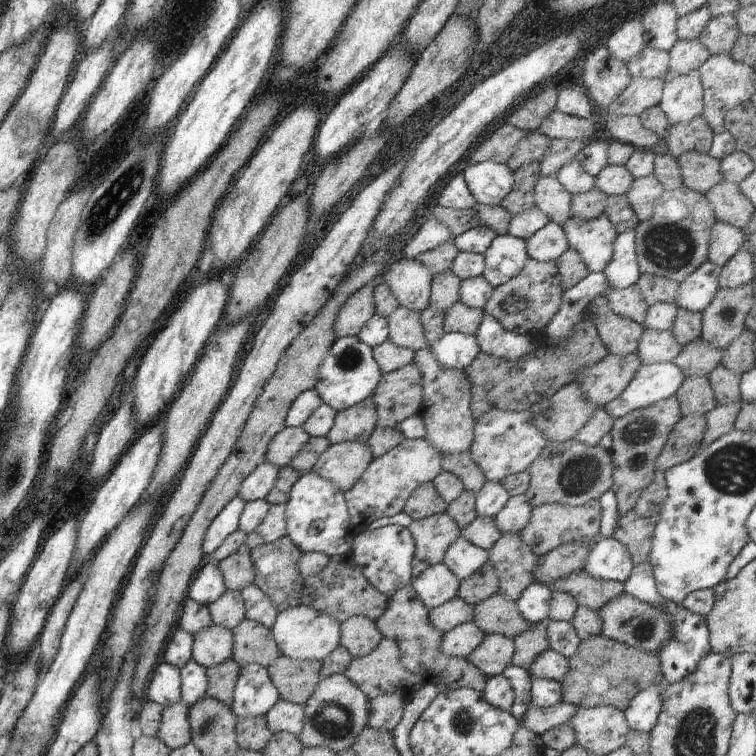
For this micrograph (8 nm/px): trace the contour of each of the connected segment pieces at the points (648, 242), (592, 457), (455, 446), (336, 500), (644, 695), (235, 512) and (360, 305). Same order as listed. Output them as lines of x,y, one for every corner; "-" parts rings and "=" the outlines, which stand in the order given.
684,185
673,191
665,191
656,200
652,216
639,221
635,227
639,269
642,273
682,284
689,274
709,260
710,234
716,221
705,194
=
575,438
566,442
549,442
527,471
530,480
525,495
532,507
550,503
582,506
589,500
599,500
602,494
612,489
614,482
610,450
599,444
588,446
=
428,348
415,351
413,363
422,374
423,398
418,413
425,424
426,440
442,454
456,454
469,450
474,438
475,417
471,410
471,384
462,370
442,368
434,352
=
313,471
301,475
290,490
285,515
286,534
302,552
322,553
330,558
350,552
356,529
351,523
344,492
336,490
330,480
=
662,680
660,684
654,684
632,698
624,710
628,730
649,733
656,726
662,706
662,692
668,685
666,680
=
236,495
214,517
206,530
204,542
202,542
202,552
206,560
211,560
211,554
220,548
228,536
239,529
240,516
246,503
240,496
=
380,278
367,282
342,304
342,308
336,314
336,322
334,322
336,339
357,337
362,326
376,314
374,288
380,282

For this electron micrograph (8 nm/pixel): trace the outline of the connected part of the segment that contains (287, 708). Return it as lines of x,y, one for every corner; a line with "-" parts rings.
279,699
279,701
265,714
266,724
273,732
287,732
300,736
304,728
304,707

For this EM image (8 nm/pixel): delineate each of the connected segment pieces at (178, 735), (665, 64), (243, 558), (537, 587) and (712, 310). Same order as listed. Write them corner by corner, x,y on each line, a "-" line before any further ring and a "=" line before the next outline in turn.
184,701
163,707
158,737
169,750
192,743
192,733
190,724
188,724
188,708
189,705
=
644,46
637,56
627,62
631,76
664,79
669,72
669,53
652,46
=
246,544
216,564
222,572
227,591
241,591
245,586
252,585
256,578
251,549
=
534,582
524,589
515,603
528,622
542,623
549,618
553,591
545,583
=
753,283
738,288
719,288
714,300
702,312
701,339
727,349
745,328
745,318
754,306

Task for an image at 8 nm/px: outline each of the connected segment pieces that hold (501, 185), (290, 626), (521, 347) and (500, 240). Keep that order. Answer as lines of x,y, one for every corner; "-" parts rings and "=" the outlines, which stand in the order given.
484,161
469,166
462,173
468,190
478,203
486,206
499,205
514,188
514,173
494,161
=
304,605
294,606
277,613
271,631
281,654
298,660
323,661
330,656
330,652
340,642
340,623
327,614
=
482,312
482,320
475,332
481,352
504,360
520,360
530,354
536,346
530,342
530,335
515,335
488,312
=
510,234
496,235
483,255
483,275
493,288
518,276
529,259
527,241

